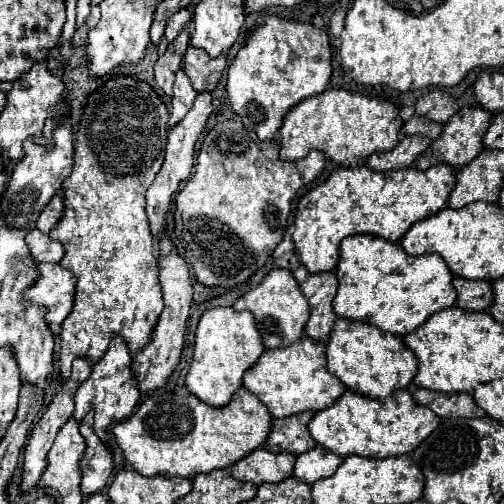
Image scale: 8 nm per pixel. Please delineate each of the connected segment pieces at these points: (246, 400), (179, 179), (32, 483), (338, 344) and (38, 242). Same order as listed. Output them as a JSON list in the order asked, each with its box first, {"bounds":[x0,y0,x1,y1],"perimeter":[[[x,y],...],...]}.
[{"bounds":[113,388,273,478],"perimeter":[[[239,388],[225,408],[211,408],[197,396],[175,398],[169,392],[149,396],[137,404],[133,416],[113,426],[113,436],[125,460],[143,476],[193,478],[217,468],[229,468],[265,444],[273,416],[265,404],[245,388]]]},{"bounds":[147,94,211,238],"perimeter":[[[199,94],[195,98],[193,108],[187,112],[187,116],[183,118],[183,122],[179,122],[175,128],[169,130],[169,144],[167,144],[167,152],[165,152],[165,162],[159,170],[159,174],[155,176],[151,188],[147,190],[147,216],[149,216],[149,224],[151,224],[151,234],[153,238],[163,238],[167,232],[167,212],[171,208],[173,202],[173,194],[179,190],[179,186],[183,182],[187,182],[187,178],[193,172],[195,166],[195,144],[205,128],[205,122],[211,114],[211,94]]]},{"bounds":[19,358,91,494],"perimeter":[[[77,358],[77,360],[73,362],[73,374],[71,374],[71,378],[61,384],[61,392],[51,400],[51,404],[47,406],[45,414],[43,414],[41,420],[35,424],[35,428],[33,428],[33,432],[31,432],[31,438],[29,438],[27,446],[25,446],[25,454],[23,454],[23,474],[21,474],[21,484],[19,484],[21,494],[29,494],[29,492],[39,484],[39,478],[41,478],[45,466],[49,464],[49,462],[47,462],[47,452],[51,450],[53,440],[55,440],[57,432],[61,430],[61,426],[69,420],[69,416],[73,416],[73,410],[75,410],[75,396],[73,396],[73,394],[77,392],[77,386],[81,386],[81,382],[85,382],[85,378],[89,378],[89,374],[91,374],[89,362],[87,362],[85,358]]]},{"bounds":[327,318,419,398],"perimeter":[[[339,318],[331,332],[331,340],[327,342],[327,362],[329,372],[349,390],[361,392],[369,398],[383,398],[395,390],[409,388],[419,366],[415,352],[405,348],[403,338],[383,332],[373,324],[345,318]]]},{"bounds":[25,228,65,264],"perimeter":[[[37,228],[31,230],[25,240],[27,240],[27,246],[29,246],[29,252],[31,252],[33,260],[39,262],[39,264],[41,262],[61,262],[63,254],[65,254],[61,242],[53,240],[51,236],[43,234]]]}]

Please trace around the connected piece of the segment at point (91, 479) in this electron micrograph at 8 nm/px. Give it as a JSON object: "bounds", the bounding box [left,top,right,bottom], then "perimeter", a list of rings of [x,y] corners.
{"bounds":[79,412,113,500],"perimeter":[[[87,412],[87,416],[79,426],[79,432],[87,444],[79,462],[81,494],[83,494],[83,500],[87,500],[91,494],[97,494],[107,486],[113,474],[113,458],[111,458],[111,452],[99,440],[99,436],[93,432],[93,412]]]}

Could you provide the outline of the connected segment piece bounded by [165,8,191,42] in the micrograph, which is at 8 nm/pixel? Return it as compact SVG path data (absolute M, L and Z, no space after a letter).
M179 10L177 14L169 16L169 22L167 22L167 28L165 28L165 38L169 42L173 42L177 38L177 34L191 22L191 12L189 10Z

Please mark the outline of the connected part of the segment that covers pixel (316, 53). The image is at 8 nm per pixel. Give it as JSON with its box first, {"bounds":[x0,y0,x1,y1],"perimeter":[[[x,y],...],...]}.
{"bounds":[227,14,331,142],"perimeter":[[[267,14],[265,24],[249,36],[247,44],[241,46],[231,62],[227,72],[227,94],[243,126],[265,142],[275,138],[283,118],[295,104],[327,88],[331,74],[331,46],[325,30]]]}

